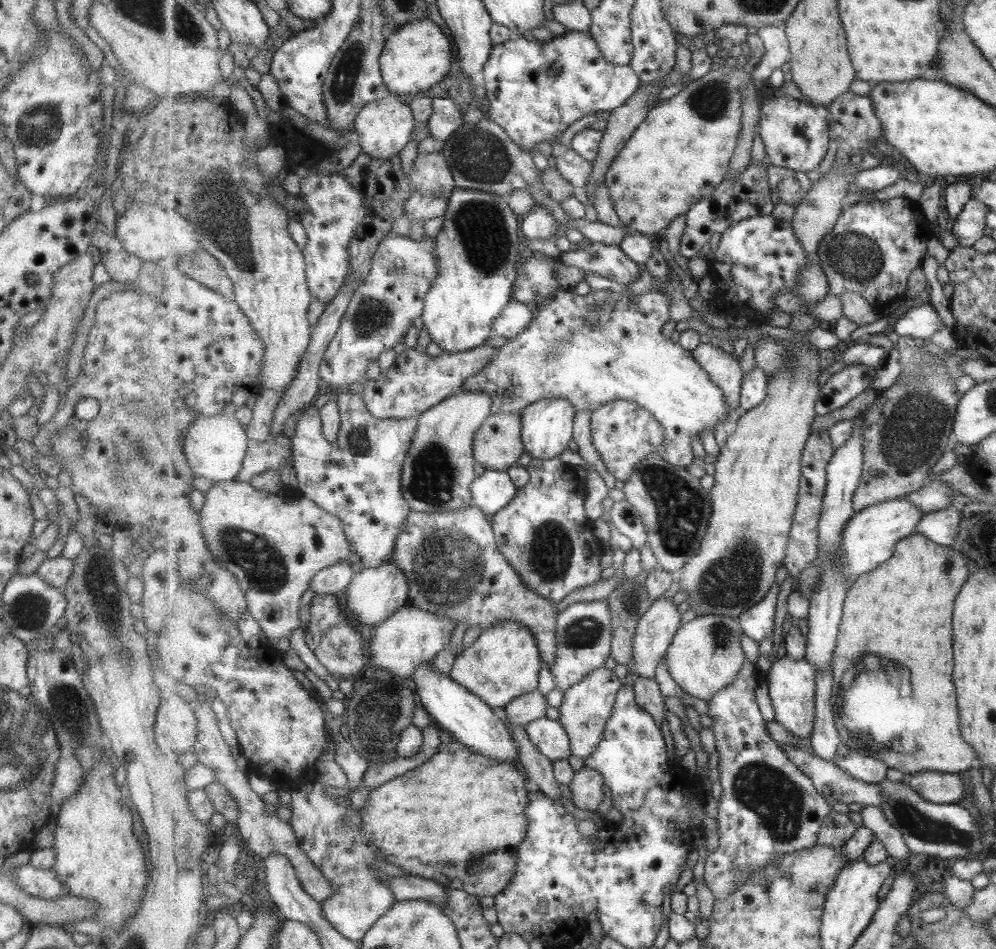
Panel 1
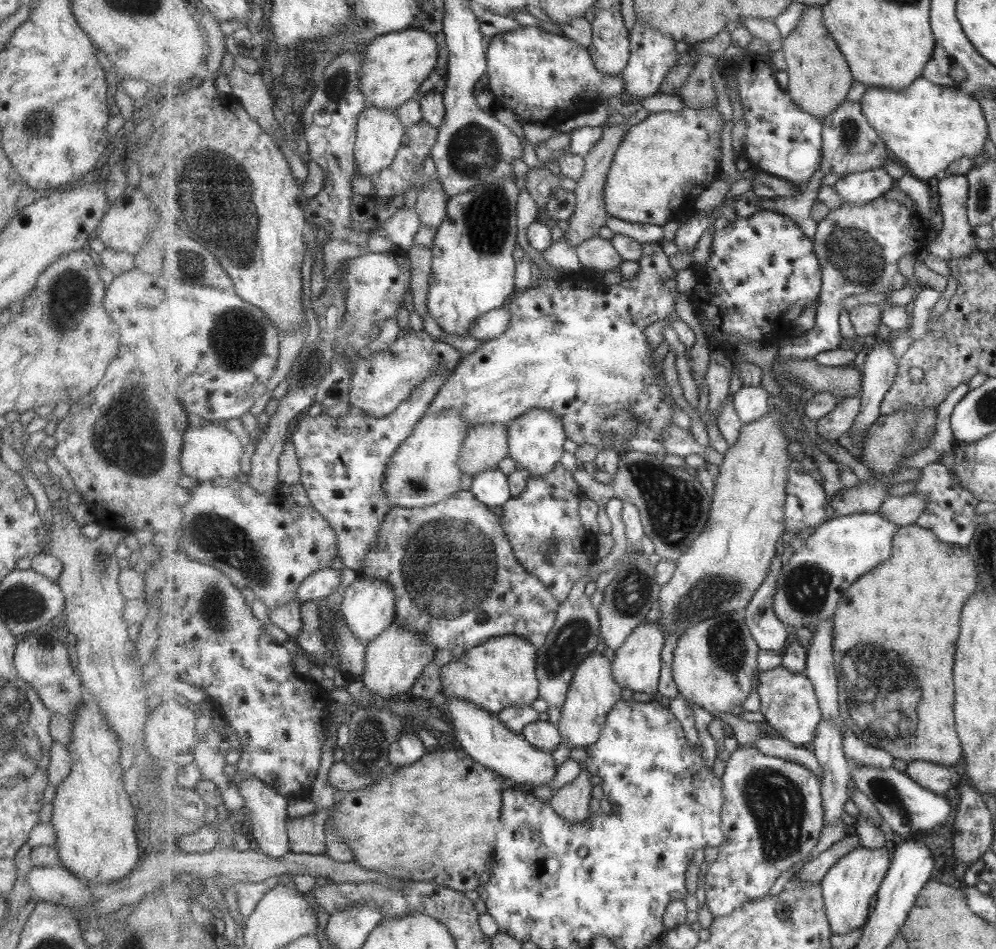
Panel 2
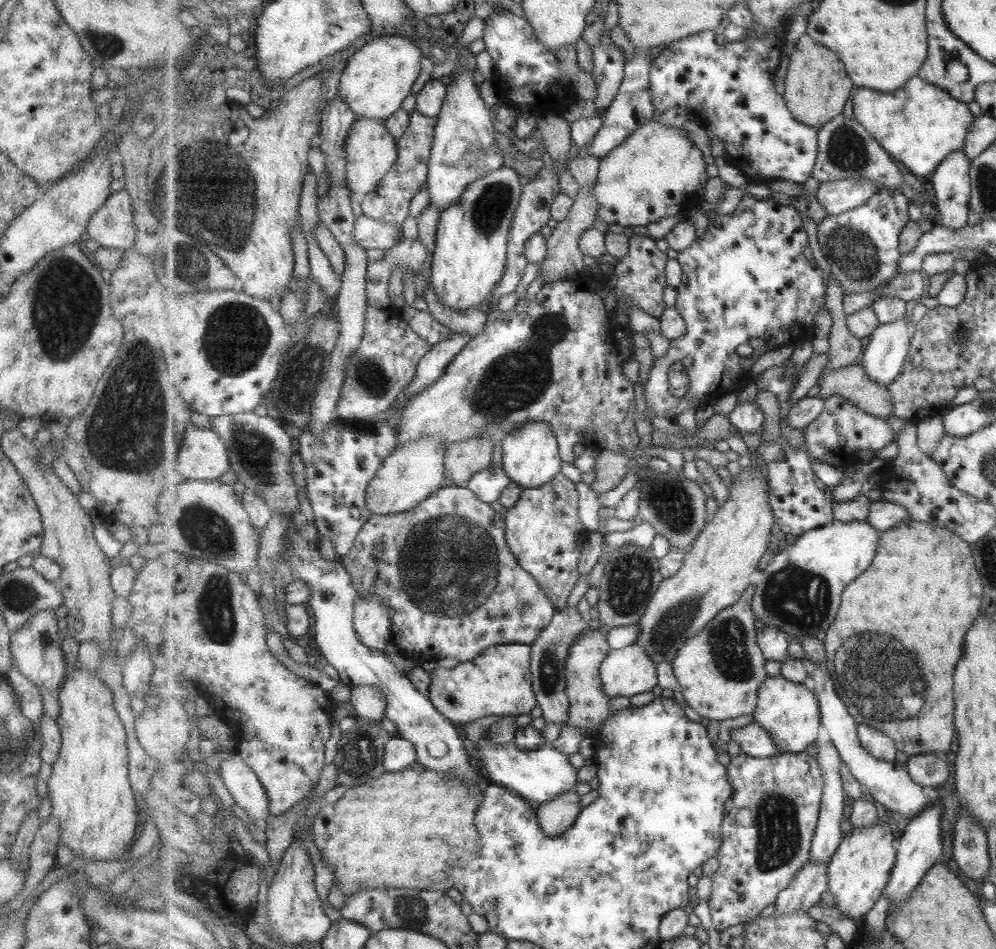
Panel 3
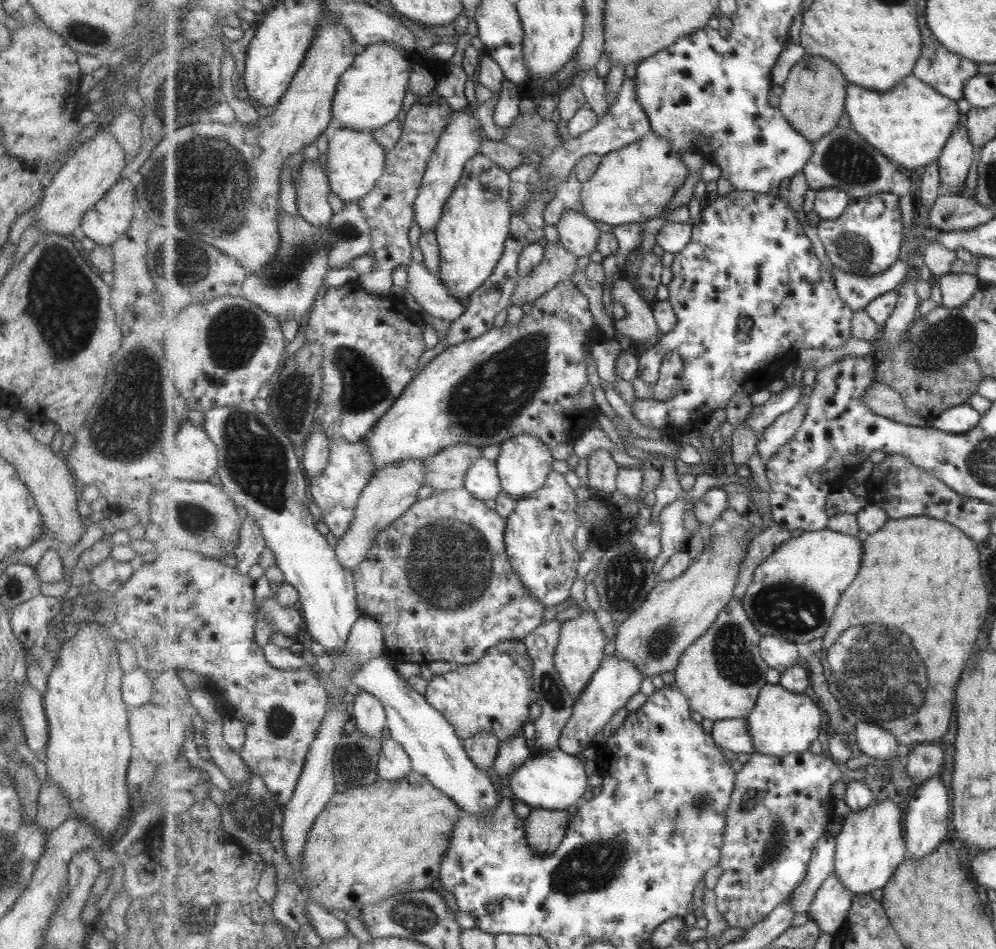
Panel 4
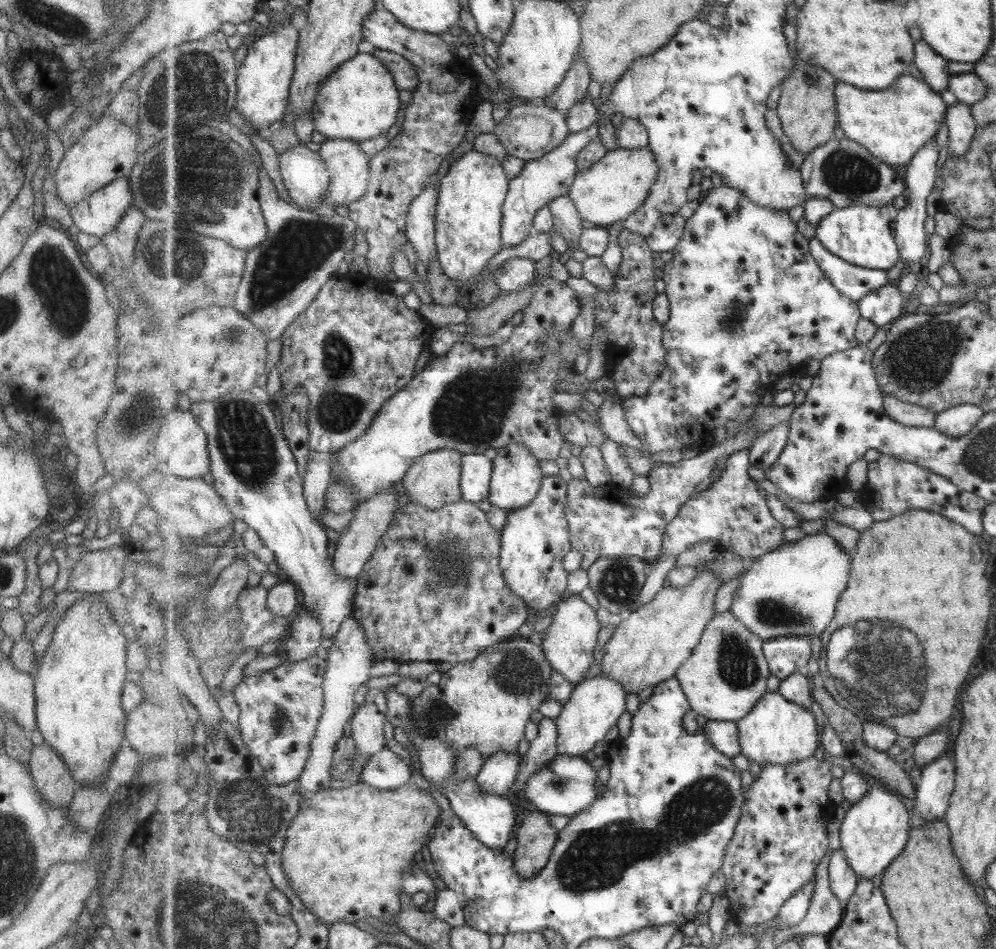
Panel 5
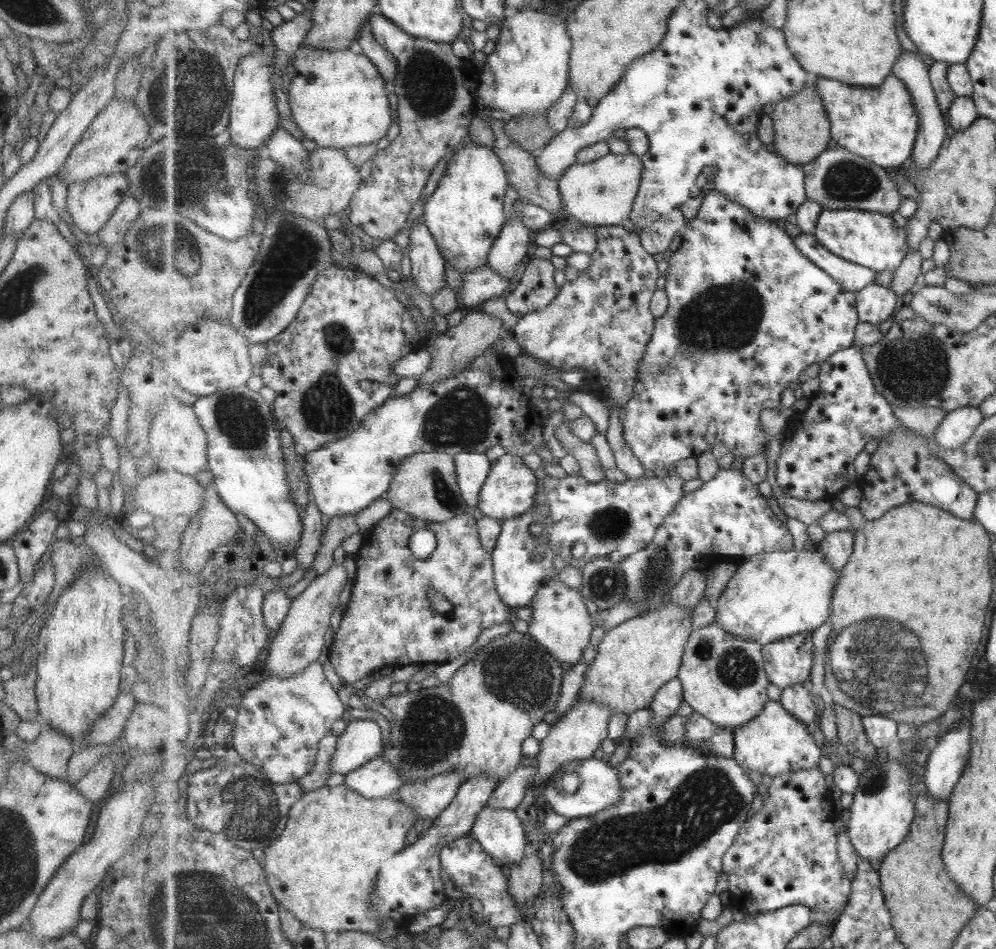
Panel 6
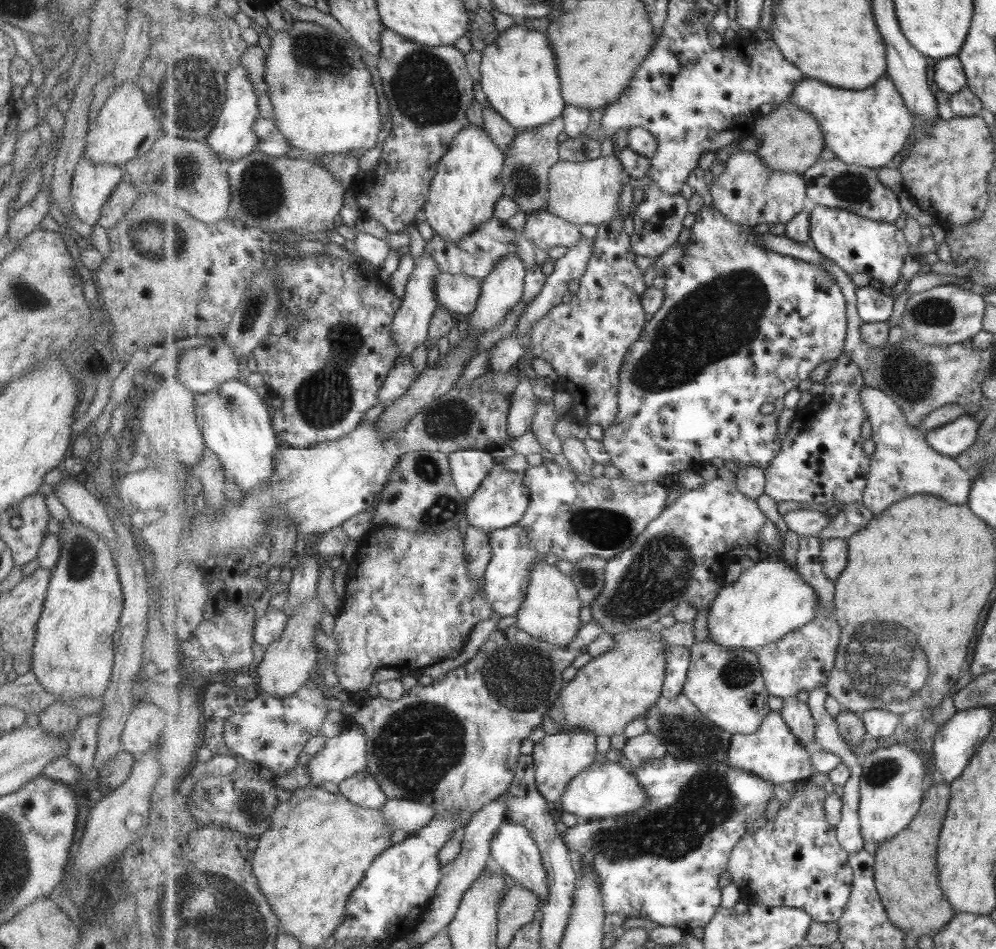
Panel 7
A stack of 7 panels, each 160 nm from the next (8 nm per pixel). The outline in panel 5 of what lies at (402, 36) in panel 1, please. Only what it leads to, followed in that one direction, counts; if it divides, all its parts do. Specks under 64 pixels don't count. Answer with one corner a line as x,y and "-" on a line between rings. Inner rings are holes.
360,53
356,58
339,66
321,84
317,105
312,110
316,130
327,139
344,138
359,142
387,134
399,116
399,91
389,67
385,67
385,63
377,55

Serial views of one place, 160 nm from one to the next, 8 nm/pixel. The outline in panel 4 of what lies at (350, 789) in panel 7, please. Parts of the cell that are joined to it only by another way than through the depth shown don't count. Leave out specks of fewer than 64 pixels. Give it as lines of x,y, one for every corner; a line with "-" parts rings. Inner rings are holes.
391,738
382,741
378,773
381,779
401,780
412,773
412,760
404,746

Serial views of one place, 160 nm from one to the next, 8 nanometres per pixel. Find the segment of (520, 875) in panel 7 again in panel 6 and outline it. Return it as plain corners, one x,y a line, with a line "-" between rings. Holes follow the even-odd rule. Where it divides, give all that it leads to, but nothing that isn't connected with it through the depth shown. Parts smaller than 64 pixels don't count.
486,806
471,833
494,859
509,867
521,864
531,850
527,829
515,810

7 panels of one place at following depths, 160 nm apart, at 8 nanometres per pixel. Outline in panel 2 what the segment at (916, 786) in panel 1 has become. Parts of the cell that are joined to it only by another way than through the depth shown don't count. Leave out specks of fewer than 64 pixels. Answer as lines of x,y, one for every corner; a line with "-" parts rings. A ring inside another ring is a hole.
918,760
907,764
905,772
921,786
940,795
945,794
953,784
951,770
940,763

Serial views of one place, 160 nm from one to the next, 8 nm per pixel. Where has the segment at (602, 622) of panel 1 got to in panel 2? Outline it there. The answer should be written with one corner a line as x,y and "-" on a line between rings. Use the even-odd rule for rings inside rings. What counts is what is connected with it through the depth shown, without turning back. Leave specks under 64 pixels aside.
588,573
573,586
569,598
560,603
555,626
544,647
539,648
537,652
536,671
540,679
540,697
547,702
548,706
557,706
560,710
567,702
577,667
593,650
597,650
599,635
602,636
599,610
593,608
591,598
585,594
587,579

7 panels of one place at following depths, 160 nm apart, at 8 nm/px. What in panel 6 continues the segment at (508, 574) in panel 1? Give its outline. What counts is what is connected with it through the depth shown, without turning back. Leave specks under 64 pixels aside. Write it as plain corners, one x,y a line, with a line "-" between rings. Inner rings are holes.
394,509
389,516
383,518
383,520
381,520
375,528
365,536
360,549
355,553
355,557
357,571
355,581
351,586
352,597
347,606
347,610
343,612
343,617
341,618
339,628
334,636
334,642
331,645
329,652
329,660
331,661
332,668
337,672
343,684
355,684
355,682
359,682
359,680
363,680
363,678
371,676
373,672
377,672
385,667
394,668
409,666
409,664
423,666
431,663
441,664
449,662
450,660
455,660
455,658
463,656
465,650
477,642
479,634
481,634
485,628
491,628
491,626
495,626
495,624
503,624
503,622
511,620
511,616
513,616
514,609
503,601
500,591
497,590
496,572
494,570
492,552
485,550
484,544
481,543
478,520
473,519
470,512
461,514
448,522
431,523
424,519
417,519
404,511
-
421,529
431,530
437,536
437,550
433,552
430,556
431,558
428,560
417,560
417,558
415,558
416,556
410,550
410,541
413,534
-
429,587
433,587
442,598
448,599
452,604
452,609
448,613
438,613
437,610
435,610
435,606
433,606
433,602
431,602
431,598
429,598
429,594
427,594
427,588

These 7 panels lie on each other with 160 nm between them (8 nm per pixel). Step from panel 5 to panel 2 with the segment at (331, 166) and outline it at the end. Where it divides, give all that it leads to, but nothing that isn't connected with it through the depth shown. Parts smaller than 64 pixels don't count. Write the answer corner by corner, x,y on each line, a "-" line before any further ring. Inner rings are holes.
368,106
361,113
358,122
358,139
354,150
356,166
359,167
361,175
377,178
384,170
388,170
397,159
406,130
407,128
404,127
404,123
400,121
395,110
381,110
377,106

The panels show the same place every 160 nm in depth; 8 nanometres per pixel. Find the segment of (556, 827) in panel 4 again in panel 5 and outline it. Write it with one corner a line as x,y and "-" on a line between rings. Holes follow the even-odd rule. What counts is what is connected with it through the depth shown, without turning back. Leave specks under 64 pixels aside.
535,809
527,813
525,819
523,819
523,823
517,829
517,849
515,850
513,859
516,871
523,881
523,879
534,878
548,865
559,834
552,827
547,813

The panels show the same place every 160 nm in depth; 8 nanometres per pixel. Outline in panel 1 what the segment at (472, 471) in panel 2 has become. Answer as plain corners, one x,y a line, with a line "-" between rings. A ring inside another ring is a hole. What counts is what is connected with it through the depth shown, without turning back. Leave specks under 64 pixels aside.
521,412
489,415
475,433
474,459
485,470
508,471
525,451

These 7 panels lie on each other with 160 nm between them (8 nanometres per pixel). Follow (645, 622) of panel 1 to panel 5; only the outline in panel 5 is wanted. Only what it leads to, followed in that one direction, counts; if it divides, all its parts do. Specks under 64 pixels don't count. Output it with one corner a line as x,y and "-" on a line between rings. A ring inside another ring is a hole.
603,674
575,685
572,697
562,707
561,714
556,717
560,729
557,748
558,754
582,757
585,752
593,750
597,742
605,740
613,726
617,726
620,716
627,711
628,691
616,679

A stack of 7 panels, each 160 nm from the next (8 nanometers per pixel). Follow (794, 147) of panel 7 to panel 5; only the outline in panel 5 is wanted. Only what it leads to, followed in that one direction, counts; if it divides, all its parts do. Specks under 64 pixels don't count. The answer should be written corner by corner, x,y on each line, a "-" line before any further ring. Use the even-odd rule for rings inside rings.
799,61
796,71
785,81
782,95
777,104
777,116
781,120
785,134
792,139
793,147
799,153
811,155
817,148
835,138
840,117
836,107
838,82
821,66
813,66

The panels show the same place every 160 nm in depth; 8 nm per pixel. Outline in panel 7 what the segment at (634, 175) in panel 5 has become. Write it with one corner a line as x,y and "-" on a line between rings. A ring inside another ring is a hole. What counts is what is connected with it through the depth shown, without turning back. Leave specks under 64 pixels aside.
615,155
583,162
560,161
550,170
550,197
548,198
547,210
551,214
563,217
567,222
576,225
594,224
598,228
603,223
620,217
622,213
619,208
620,194
624,188
624,178
627,177
624,169
623,163

